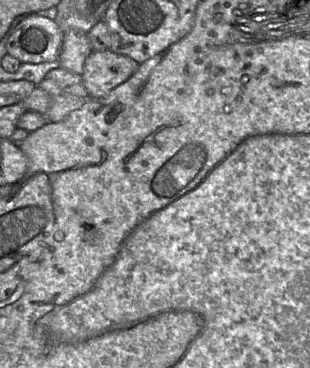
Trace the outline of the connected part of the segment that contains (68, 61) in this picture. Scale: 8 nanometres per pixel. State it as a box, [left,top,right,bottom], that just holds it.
[59,29,92,75]

